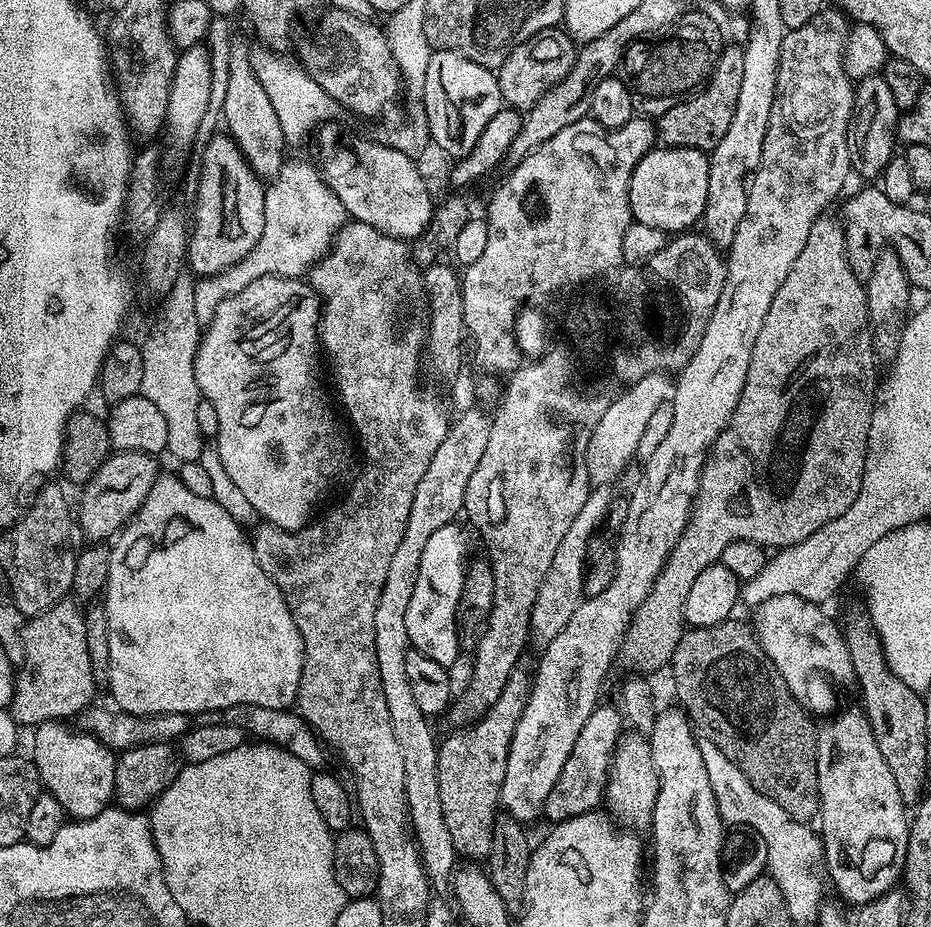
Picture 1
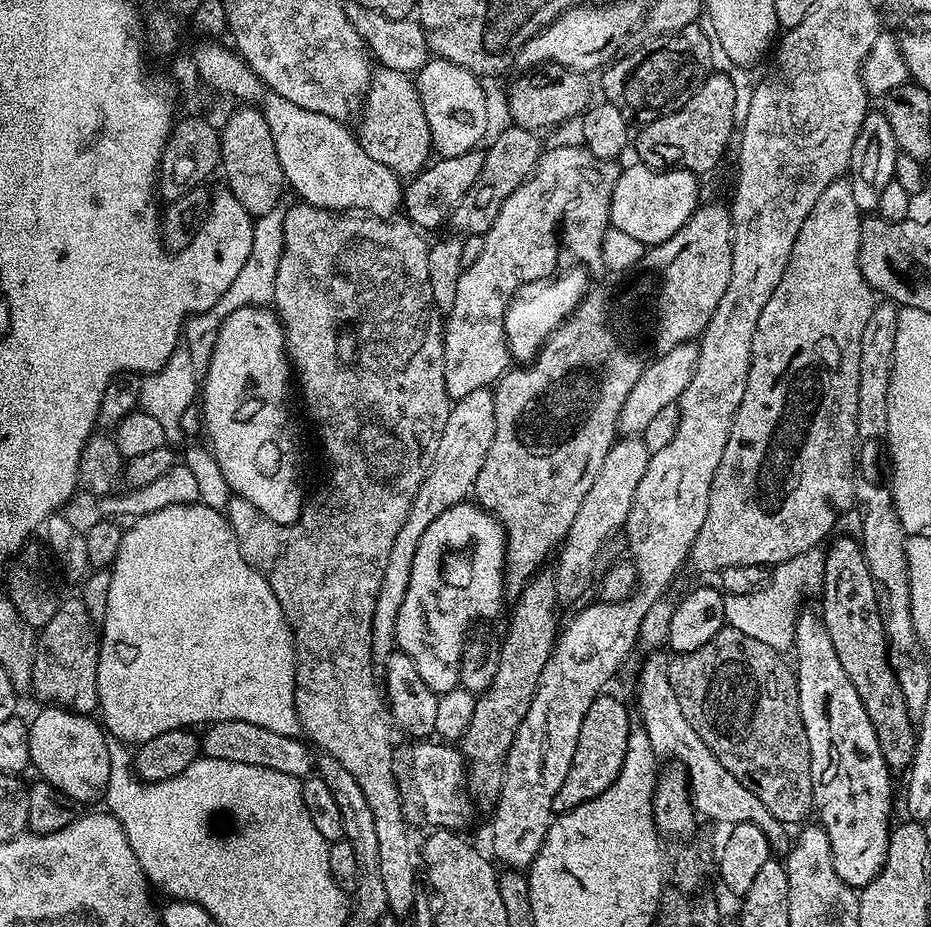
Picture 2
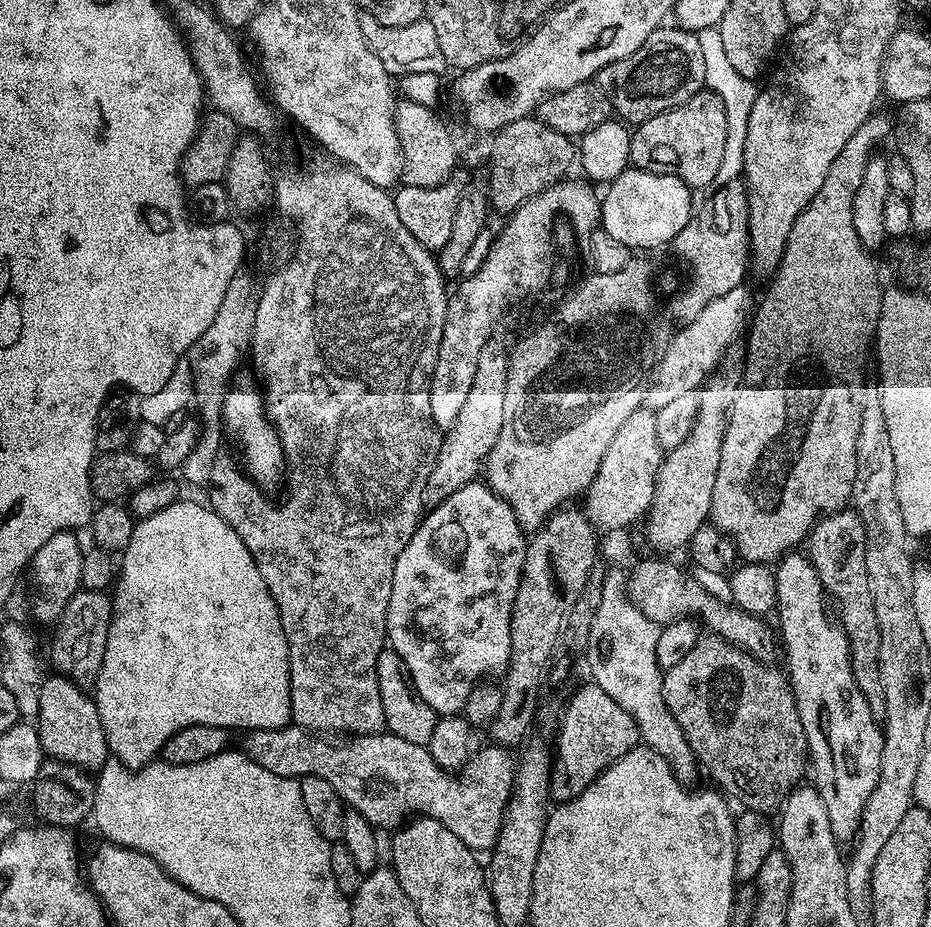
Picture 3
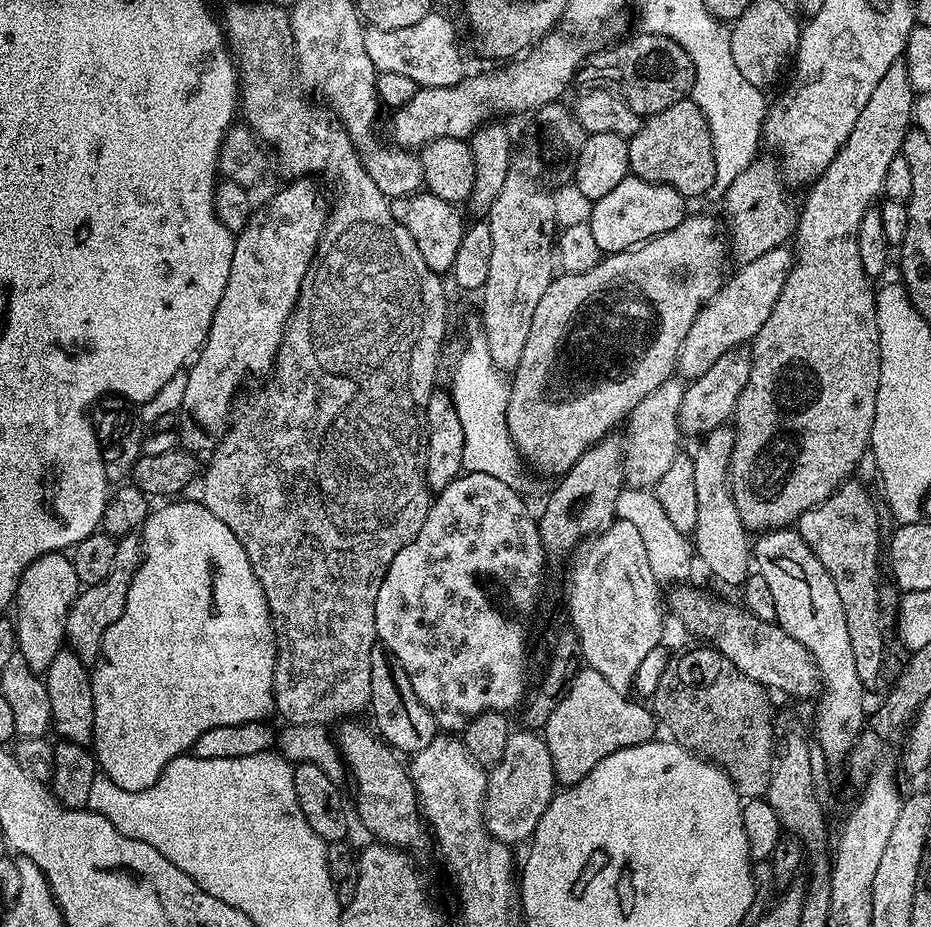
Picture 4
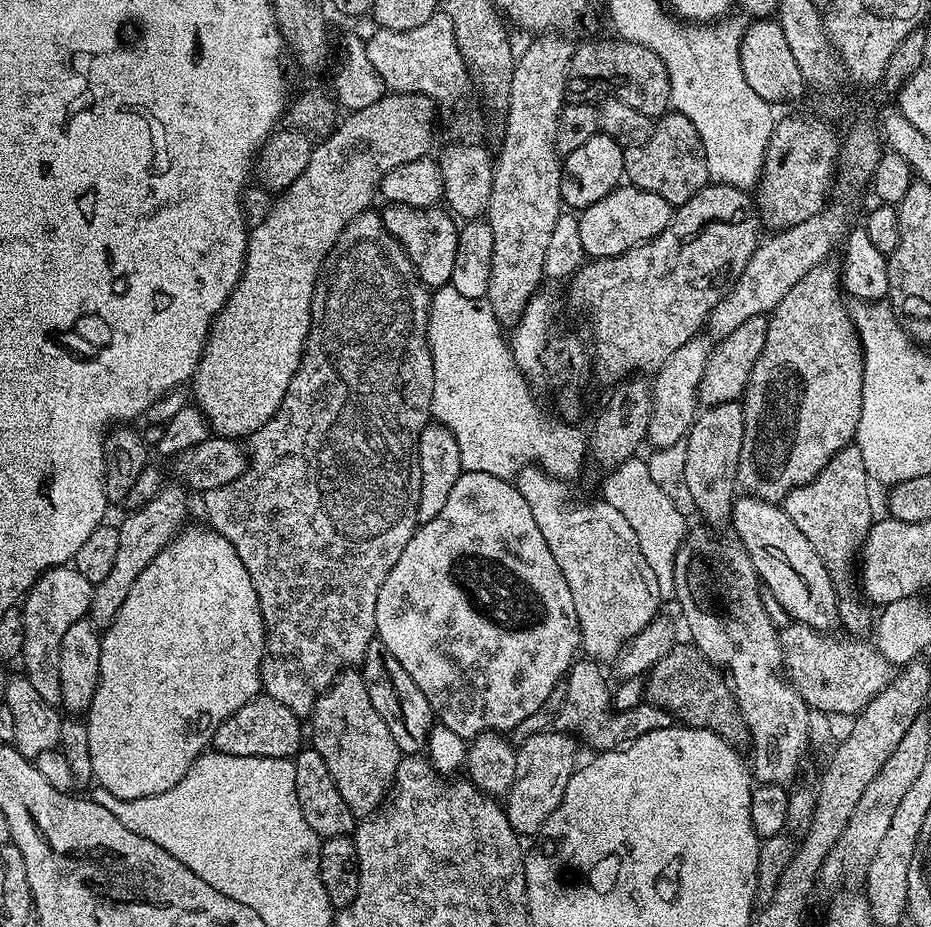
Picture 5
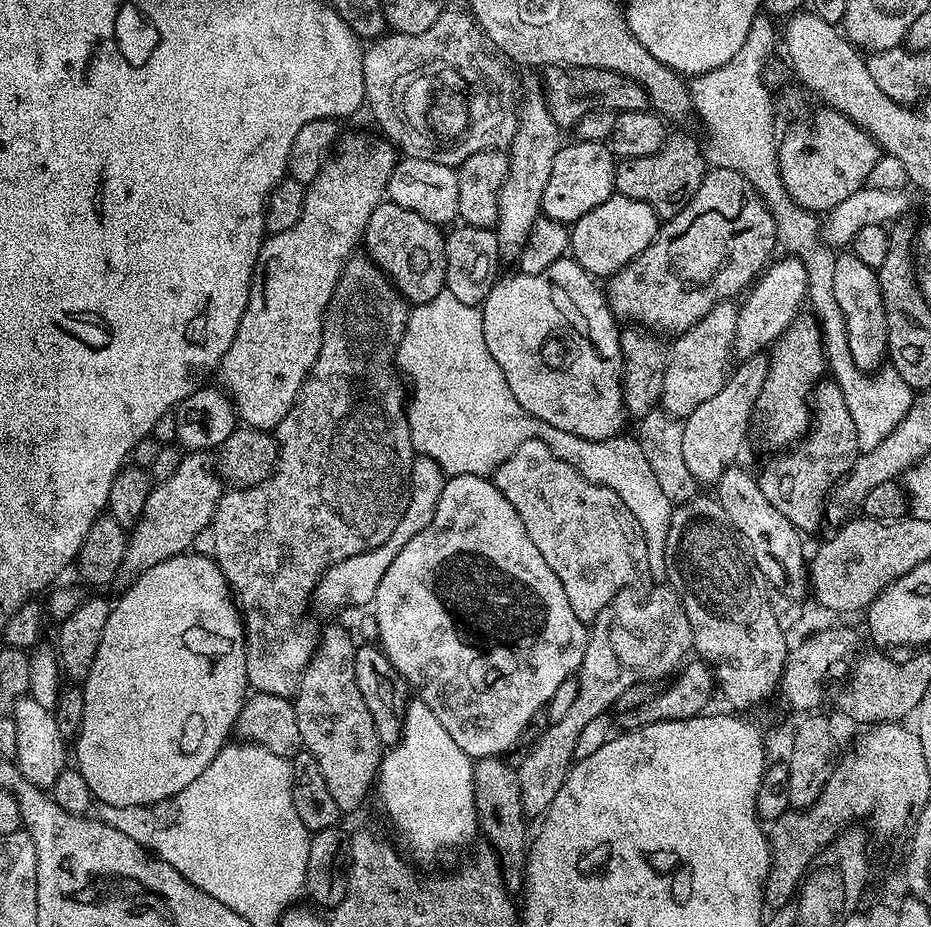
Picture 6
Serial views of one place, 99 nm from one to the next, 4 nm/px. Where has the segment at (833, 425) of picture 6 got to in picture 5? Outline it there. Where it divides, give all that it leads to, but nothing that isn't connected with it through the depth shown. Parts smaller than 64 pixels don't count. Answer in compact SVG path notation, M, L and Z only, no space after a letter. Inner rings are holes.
M855 442L848 444L808 484L798 486L784 495L784 512L806 534L806 542L814 546L814 554L822 558L837 593L854 588L854 569L860 549L874 523L872 496L868 493L870 477L862 462L862 450Z

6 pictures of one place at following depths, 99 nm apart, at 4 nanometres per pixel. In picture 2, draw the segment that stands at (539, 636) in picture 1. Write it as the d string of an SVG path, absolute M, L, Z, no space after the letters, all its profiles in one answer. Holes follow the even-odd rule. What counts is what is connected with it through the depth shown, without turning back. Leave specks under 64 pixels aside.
M640 438L617 439L606 454L606 462L602 462L602 470L598 470L594 486L590 486L586 498L582 498L582 506L578 506L578 514L574 514L574 522L555 557L556 595L561 601L576 600L587 590L588 579L596 568L596 559L604 548L604 540L627 525L638 482L642 482L642 474L646 474L649 455Z

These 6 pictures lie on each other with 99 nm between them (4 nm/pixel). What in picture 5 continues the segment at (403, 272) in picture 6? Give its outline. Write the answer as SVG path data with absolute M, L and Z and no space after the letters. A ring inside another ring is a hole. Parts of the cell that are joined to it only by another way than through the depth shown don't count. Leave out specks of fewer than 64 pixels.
M389 203L387 207L388 209L383 209L382 212L384 225L390 235L399 240L406 250L416 268L417 277L424 283L425 288L435 290L449 283L454 270L454 254L458 250L457 221L440 206L415 208L405 204Z

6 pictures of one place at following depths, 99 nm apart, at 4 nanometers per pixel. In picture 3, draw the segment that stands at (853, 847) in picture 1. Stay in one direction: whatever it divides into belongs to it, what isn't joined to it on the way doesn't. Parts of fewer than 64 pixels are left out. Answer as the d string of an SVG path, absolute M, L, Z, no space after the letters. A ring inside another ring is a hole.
M793 550L781 556L774 568L777 588L776 608L778 613L780 612L778 636L782 641L782 652L788 655L786 675L792 685L792 693L796 695L798 714L802 718L802 730L806 734L810 776L816 779L813 780L814 786L826 806L826 815L830 817L830 826L837 841L851 841L856 831L860 829L862 810L866 810L866 802L870 794L874 794L874 786L878 784L884 734L878 723L878 717L870 710L862 690L858 690L858 682L854 682L848 639L830 611L830 601L824 594L824 587L818 578L816 568L807 555L799 556L800 554L799 551Z

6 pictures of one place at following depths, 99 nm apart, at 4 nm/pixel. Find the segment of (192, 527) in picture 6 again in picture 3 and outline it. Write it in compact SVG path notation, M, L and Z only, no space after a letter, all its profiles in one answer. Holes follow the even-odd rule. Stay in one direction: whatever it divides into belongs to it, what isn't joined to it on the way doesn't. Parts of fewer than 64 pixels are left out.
M79 590L68 600L64 612L55 625L56 637L52 640L52 664L57 673L70 678L79 688L91 689L98 678L98 670L102 670L102 658L106 654L106 642L108 631L112 625L112 614L114 611L114 600L107 591L90 592Z

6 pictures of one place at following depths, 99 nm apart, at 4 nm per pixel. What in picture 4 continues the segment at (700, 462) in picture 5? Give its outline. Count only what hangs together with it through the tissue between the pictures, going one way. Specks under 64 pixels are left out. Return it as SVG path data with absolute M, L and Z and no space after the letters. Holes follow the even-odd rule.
M721 426L708 432L693 451L693 478L696 491L697 519L692 541L697 559L722 582L739 587L750 574L752 564L752 544L750 534L734 505L729 462L732 459L735 431Z

